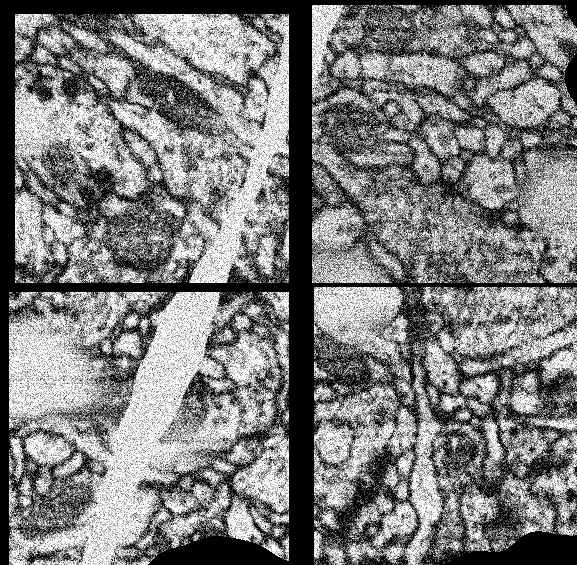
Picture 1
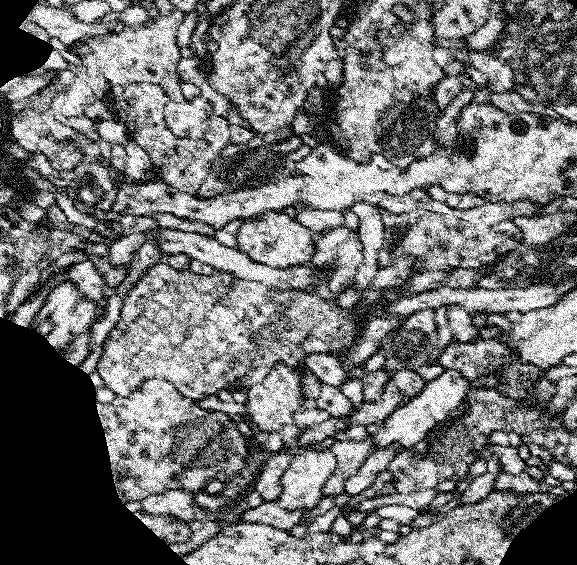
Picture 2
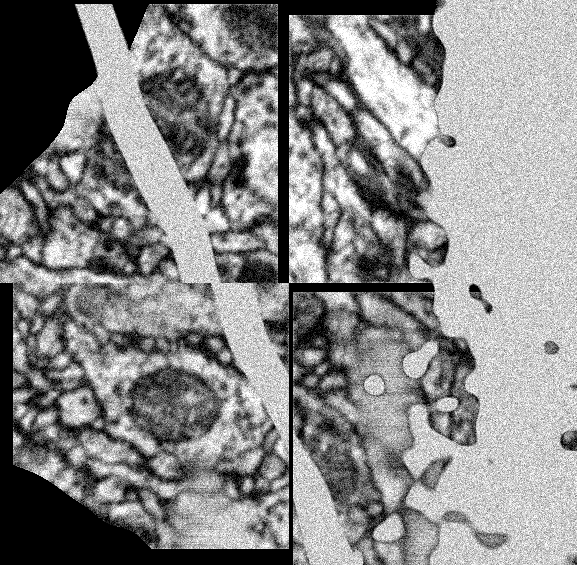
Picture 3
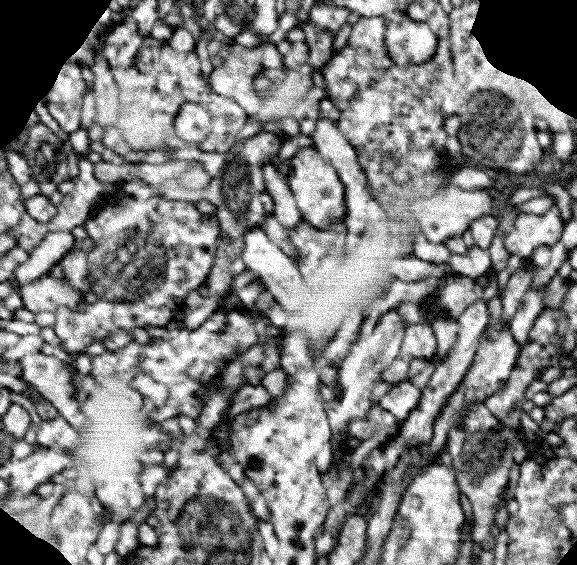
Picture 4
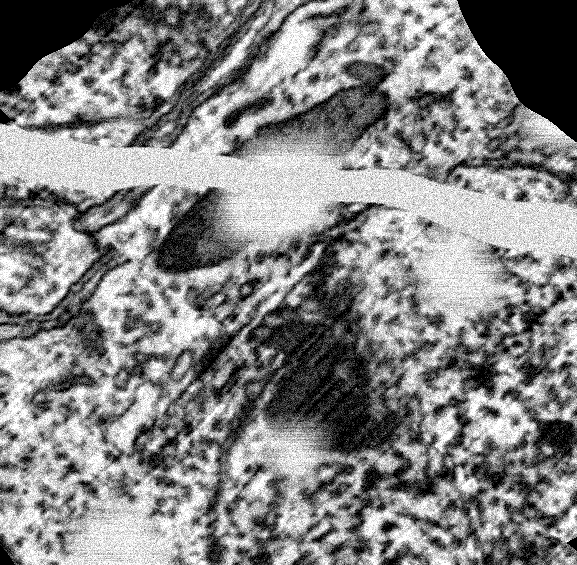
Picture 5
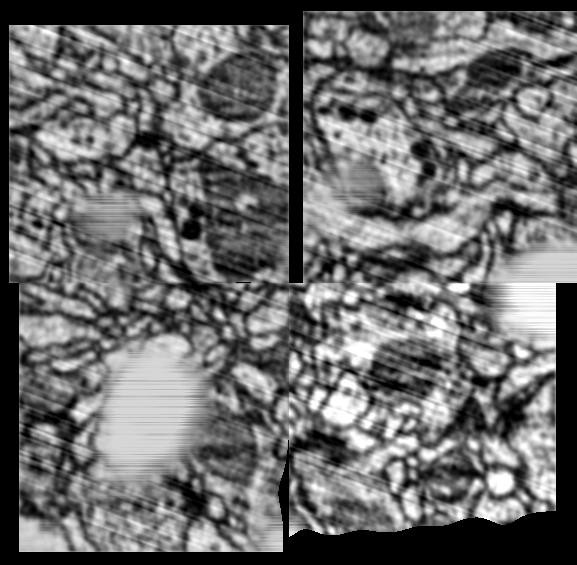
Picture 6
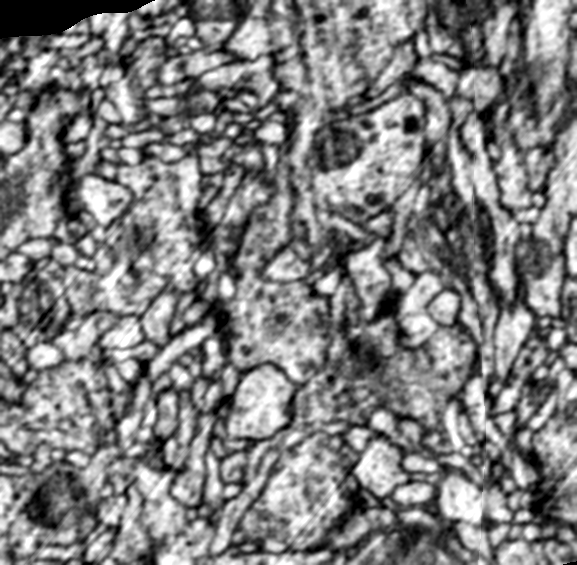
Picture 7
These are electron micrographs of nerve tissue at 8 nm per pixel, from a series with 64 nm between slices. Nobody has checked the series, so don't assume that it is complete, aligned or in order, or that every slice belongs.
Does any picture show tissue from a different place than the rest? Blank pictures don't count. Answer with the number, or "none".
5

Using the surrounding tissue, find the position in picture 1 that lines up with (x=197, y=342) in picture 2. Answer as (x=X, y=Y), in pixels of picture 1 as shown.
(x=493, y=275)

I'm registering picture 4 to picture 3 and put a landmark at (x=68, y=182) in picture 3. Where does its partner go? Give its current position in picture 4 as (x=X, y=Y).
(x=140, y=524)

